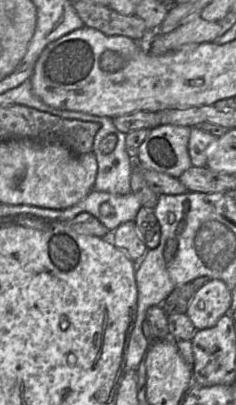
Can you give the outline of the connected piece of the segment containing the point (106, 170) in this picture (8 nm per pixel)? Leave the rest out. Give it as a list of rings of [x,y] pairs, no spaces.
[[[117,132],[118,141],[114,150],[108,154],[100,151],[103,136],[97,137],[93,152],[98,164],[94,190],[111,194],[126,195],[131,192],[130,181],[134,160],[126,151],[126,133]]]

